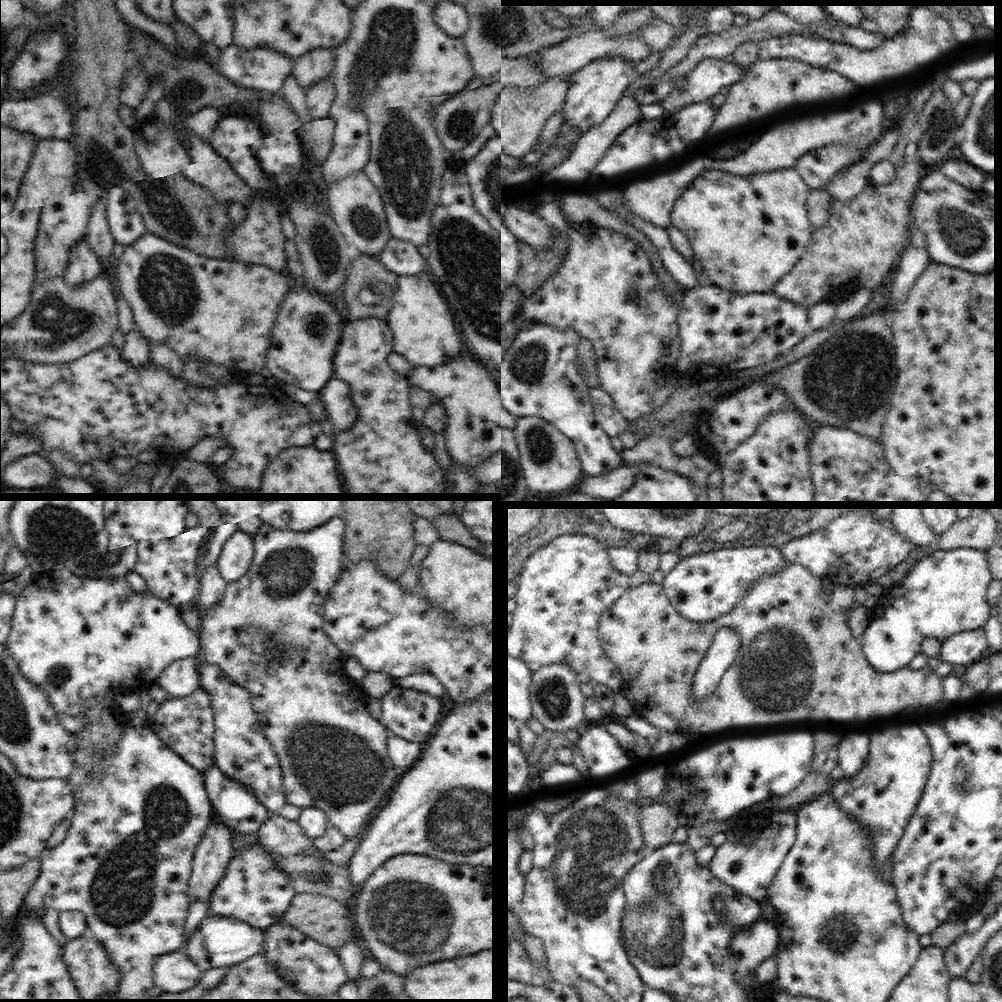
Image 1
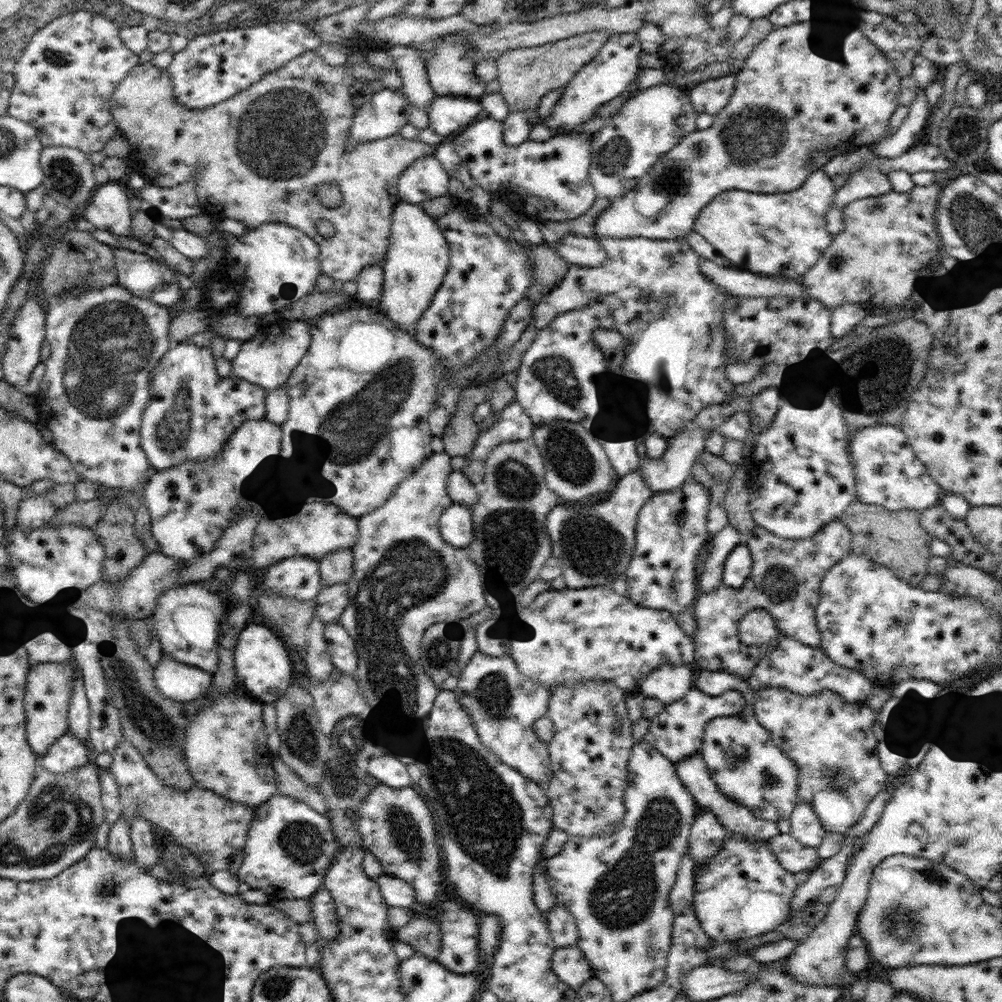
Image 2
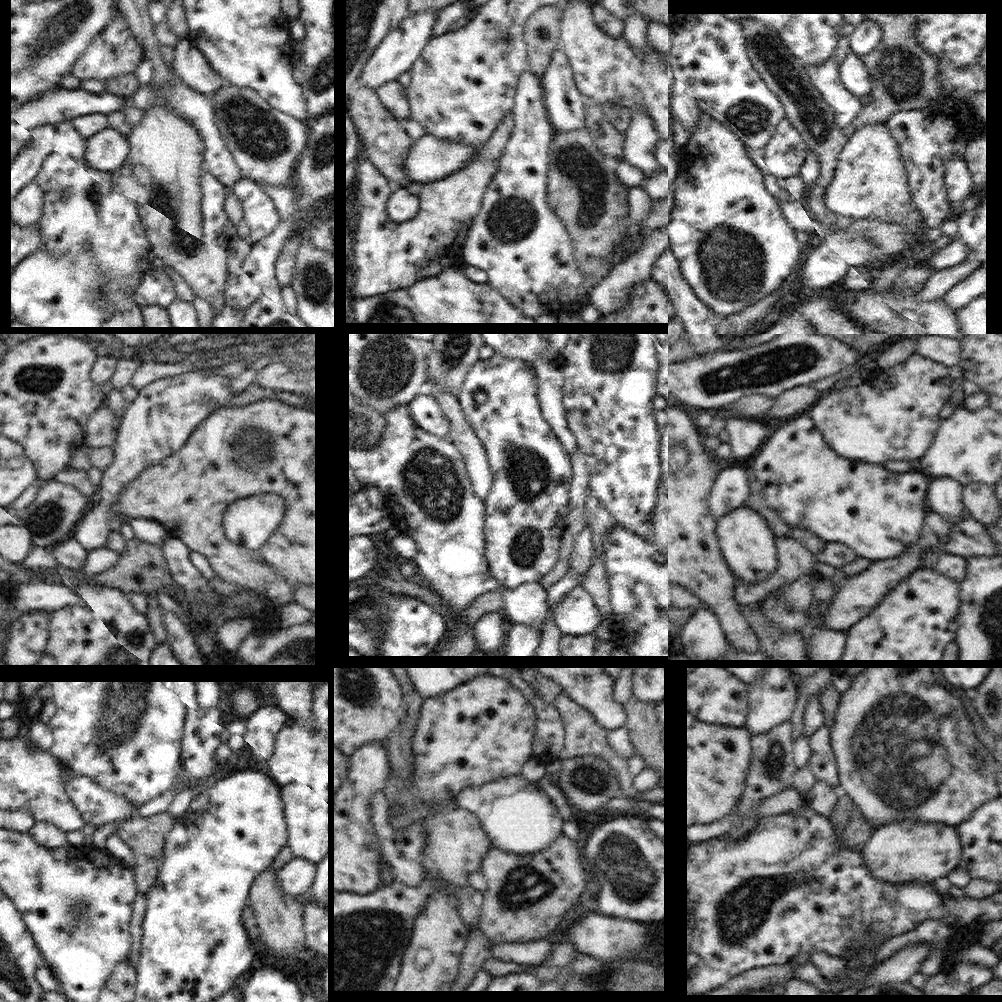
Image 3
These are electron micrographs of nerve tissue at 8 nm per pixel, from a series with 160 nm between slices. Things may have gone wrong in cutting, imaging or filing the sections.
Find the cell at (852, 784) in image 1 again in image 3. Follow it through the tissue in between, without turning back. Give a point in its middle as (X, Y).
(748, 545)

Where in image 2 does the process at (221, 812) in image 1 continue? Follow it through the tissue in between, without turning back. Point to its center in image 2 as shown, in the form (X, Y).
(694, 771)

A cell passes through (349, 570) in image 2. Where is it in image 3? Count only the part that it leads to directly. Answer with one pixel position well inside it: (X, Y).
(27, 208)

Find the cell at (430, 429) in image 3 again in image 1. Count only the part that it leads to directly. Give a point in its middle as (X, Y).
(403, 258)

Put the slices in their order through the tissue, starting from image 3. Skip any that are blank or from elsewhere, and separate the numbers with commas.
3, 2, 1

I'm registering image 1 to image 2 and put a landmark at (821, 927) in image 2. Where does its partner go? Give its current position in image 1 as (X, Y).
(325, 917)

